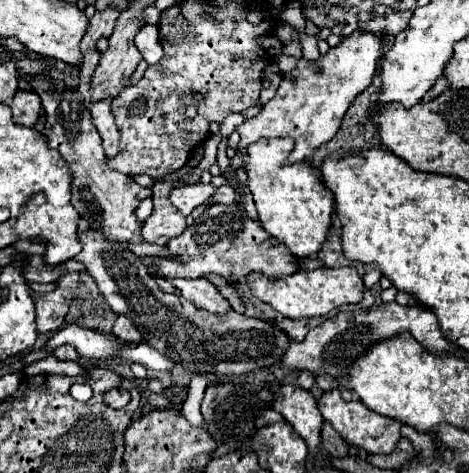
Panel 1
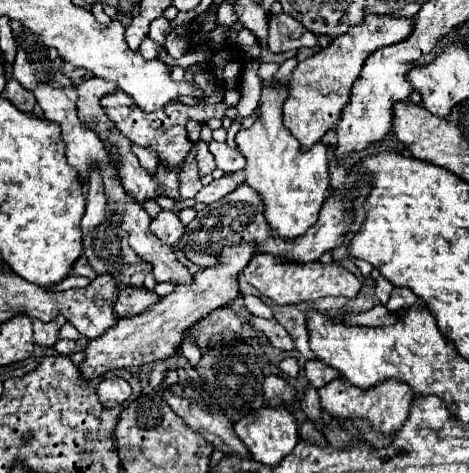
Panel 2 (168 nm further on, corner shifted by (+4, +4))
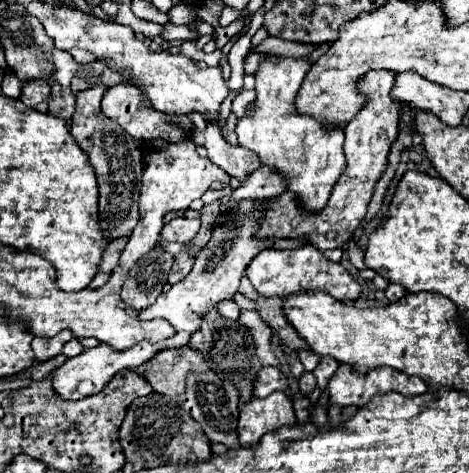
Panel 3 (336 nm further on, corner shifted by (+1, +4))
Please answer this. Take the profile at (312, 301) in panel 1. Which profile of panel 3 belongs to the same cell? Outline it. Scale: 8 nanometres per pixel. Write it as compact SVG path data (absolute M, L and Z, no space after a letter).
M305 244L303 248L297 250L263 250L259 256L249 264L247 268L247 278L255 286L255 290L261 296L291 296L299 292L309 292L309 290L321 290L331 294L335 300L341 302L353 302L361 294L361 286L357 280L349 276L349 272L331 260L323 256L315 246Z

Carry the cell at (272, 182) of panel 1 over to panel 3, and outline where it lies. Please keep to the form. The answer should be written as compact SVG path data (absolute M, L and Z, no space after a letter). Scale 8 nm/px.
M267 54L255 72L257 98L253 110L239 118L235 132L241 146L255 152L265 166L277 168L289 180L289 190L297 194L301 208L319 212L327 204L347 162L343 154L343 130L339 126L327 128L315 118L305 118L295 108L295 96L311 66L307 58Z

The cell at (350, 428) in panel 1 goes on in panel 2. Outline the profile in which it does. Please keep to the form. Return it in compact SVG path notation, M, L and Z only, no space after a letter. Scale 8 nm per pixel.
M332 380L330 384L318 388L320 404L332 418L348 418L348 420L366 420L374 430L382 434L394 434L402 428L408 418L408 410L414 398L414 392L408 384L398 380L384 380L370 390L360 390L346 380Z

